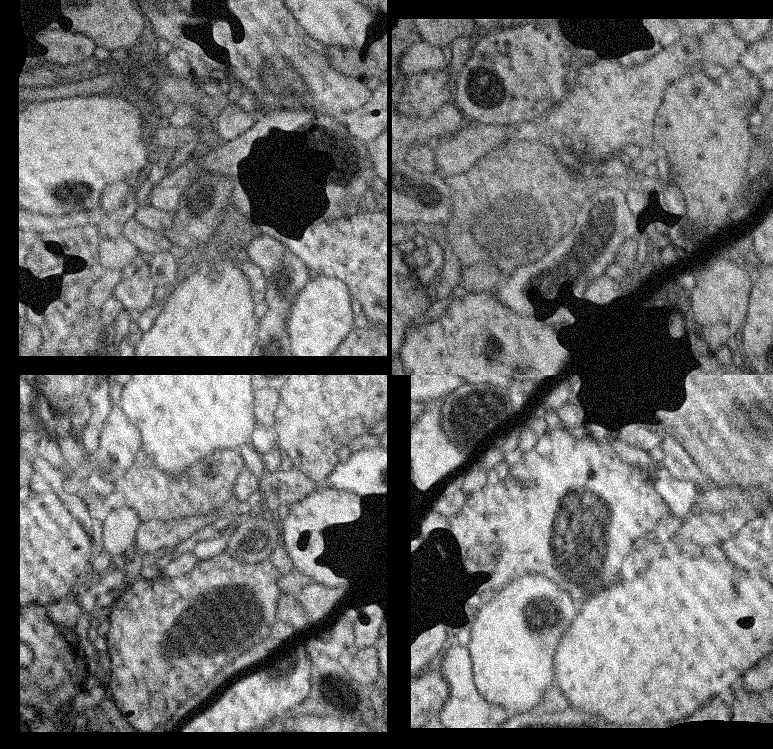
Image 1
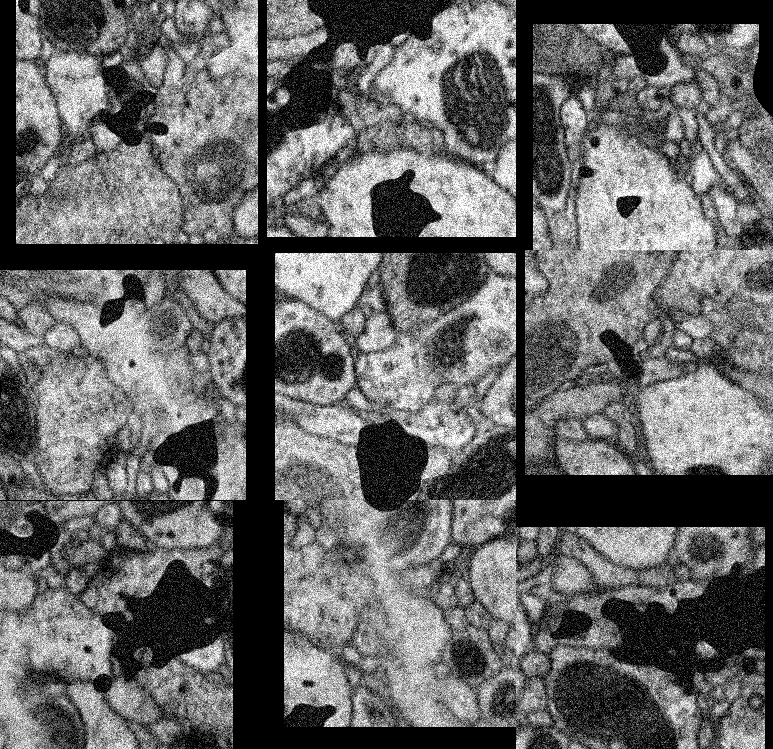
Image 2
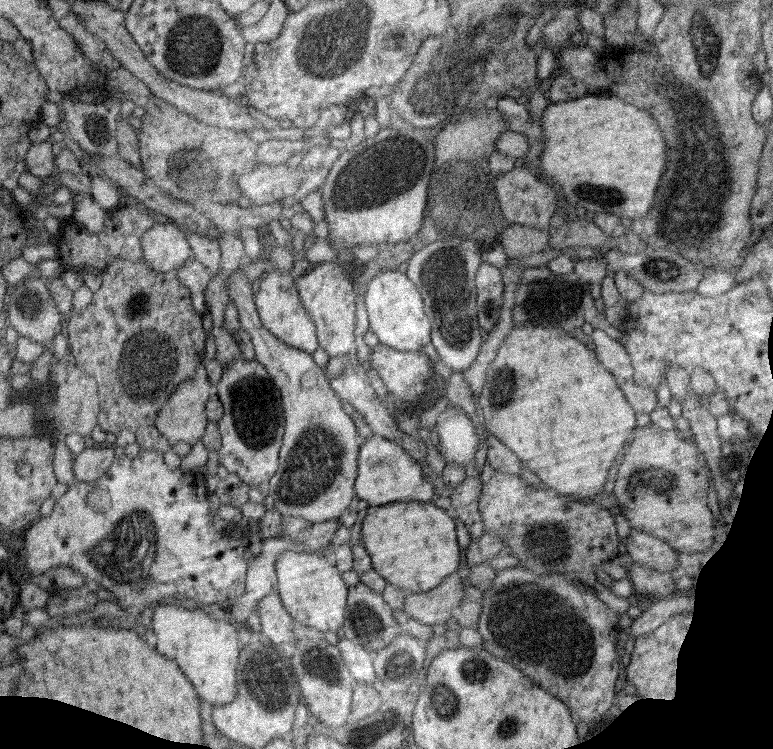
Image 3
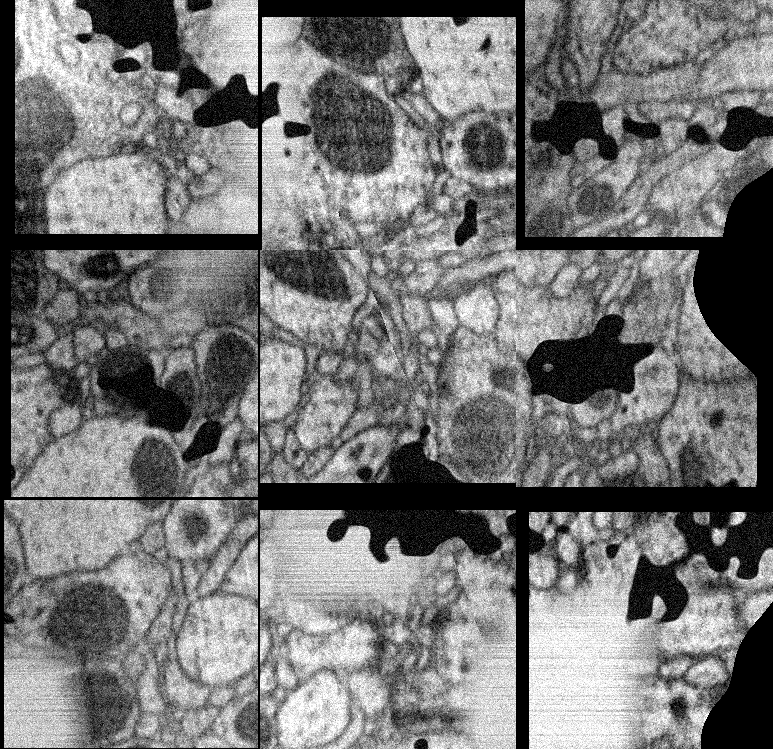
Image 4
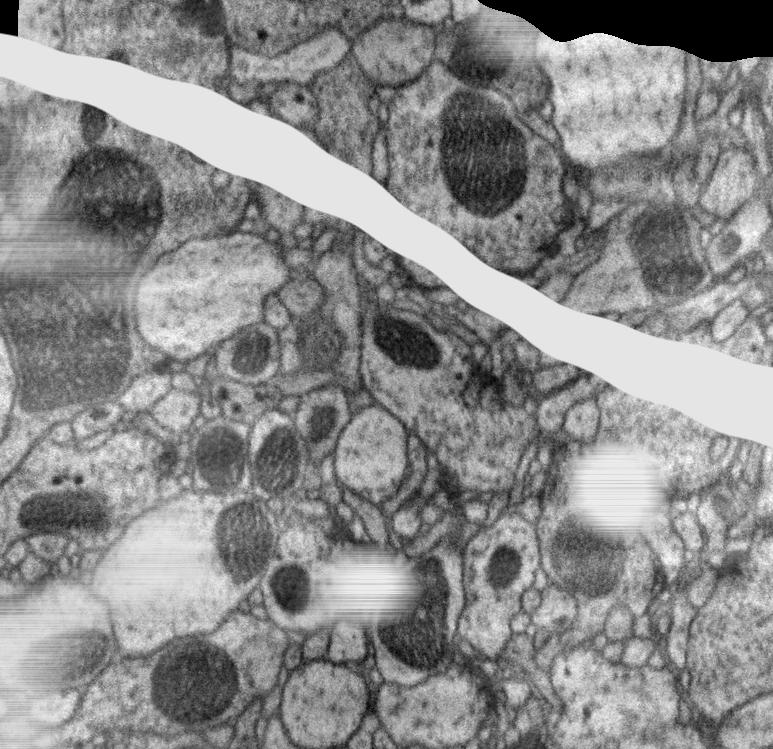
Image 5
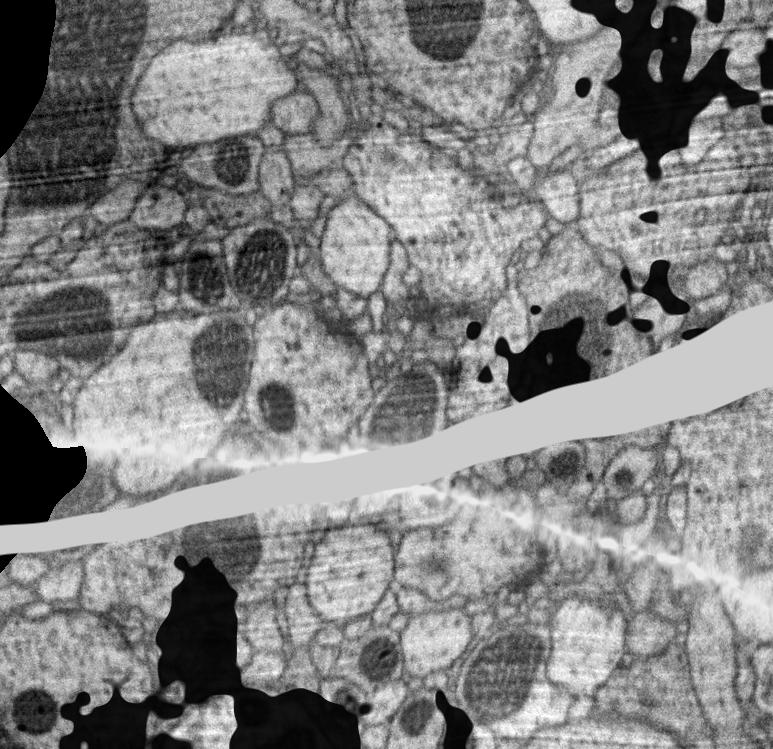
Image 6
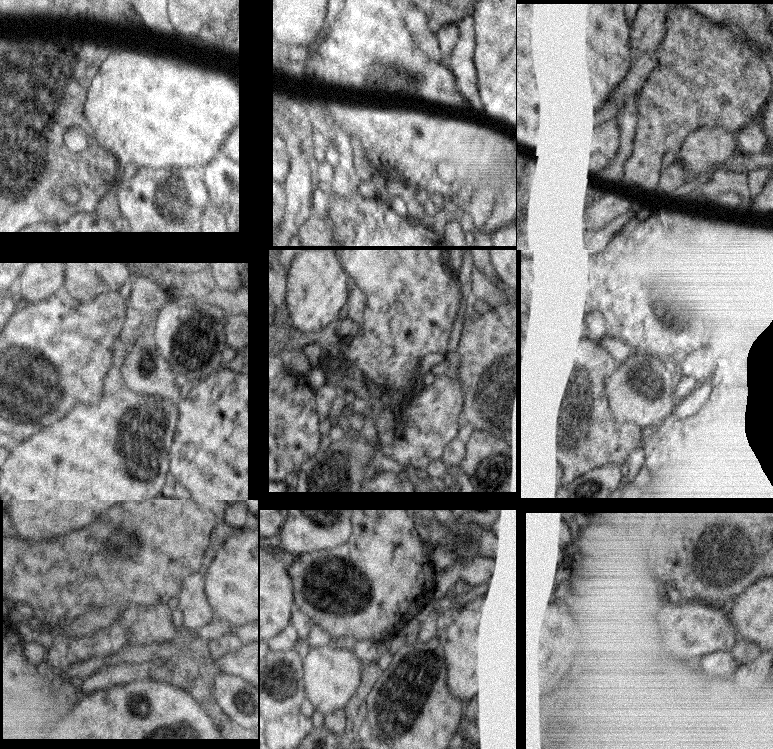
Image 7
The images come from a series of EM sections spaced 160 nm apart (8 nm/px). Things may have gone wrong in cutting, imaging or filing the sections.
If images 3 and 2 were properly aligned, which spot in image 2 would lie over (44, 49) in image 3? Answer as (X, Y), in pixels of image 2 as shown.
(104, 364)

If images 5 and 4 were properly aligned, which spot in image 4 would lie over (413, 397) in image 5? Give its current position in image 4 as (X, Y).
(320, 325)

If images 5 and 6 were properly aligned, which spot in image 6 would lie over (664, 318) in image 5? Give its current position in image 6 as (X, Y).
(618, 154)

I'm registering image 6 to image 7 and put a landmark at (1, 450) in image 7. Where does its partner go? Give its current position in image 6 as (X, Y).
(71, 394)

